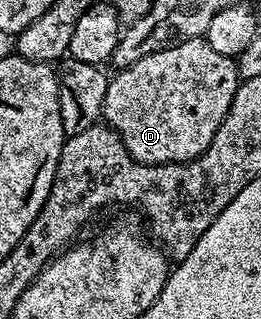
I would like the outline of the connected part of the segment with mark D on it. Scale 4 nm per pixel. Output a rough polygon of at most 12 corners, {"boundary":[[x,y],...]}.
{"boundary":[[183,38],[119,69],[102,118],[140,163],[203,154],[238,63]]}

